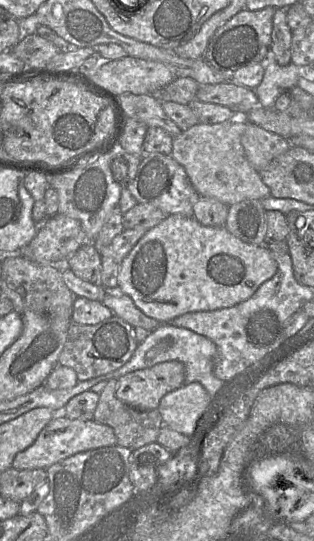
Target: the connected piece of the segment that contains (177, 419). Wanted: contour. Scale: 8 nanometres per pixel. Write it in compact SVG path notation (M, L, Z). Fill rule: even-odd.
M193 382L164 395L157 410L163 425L191 437L211 401L212 398L202 384Z

